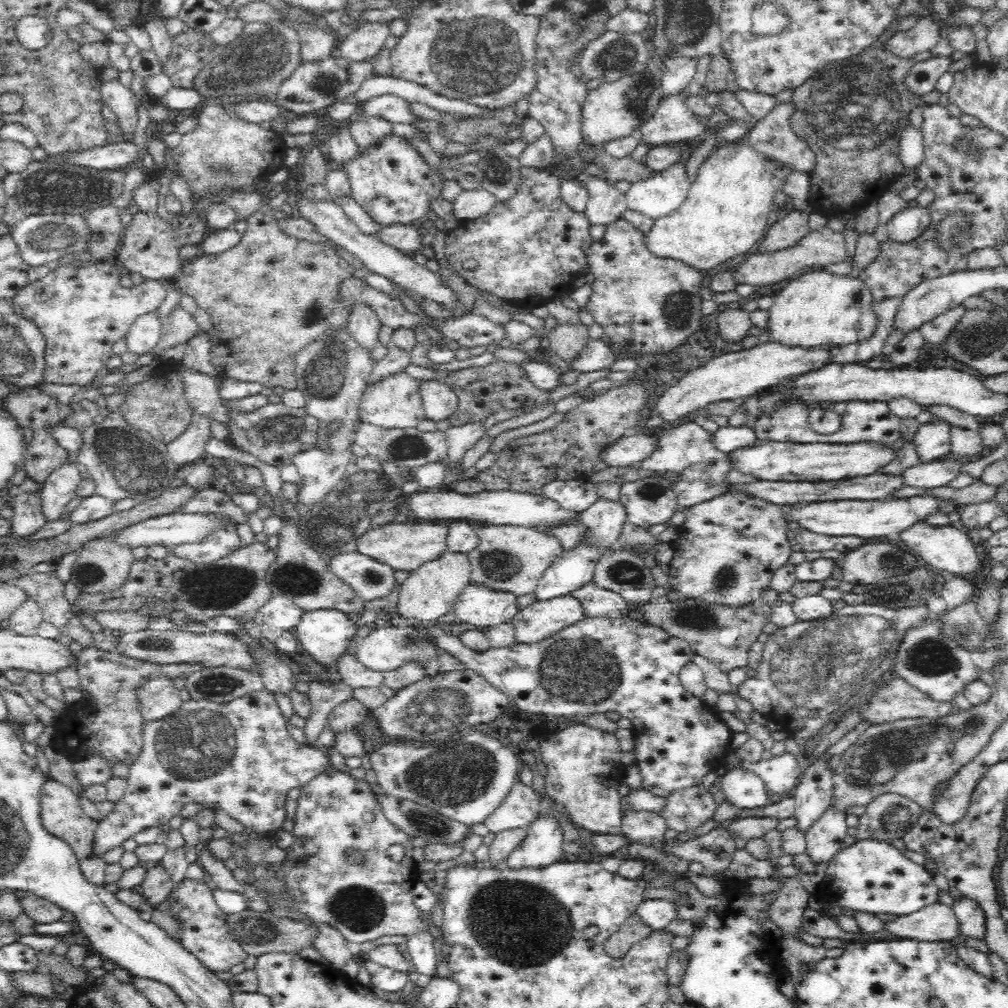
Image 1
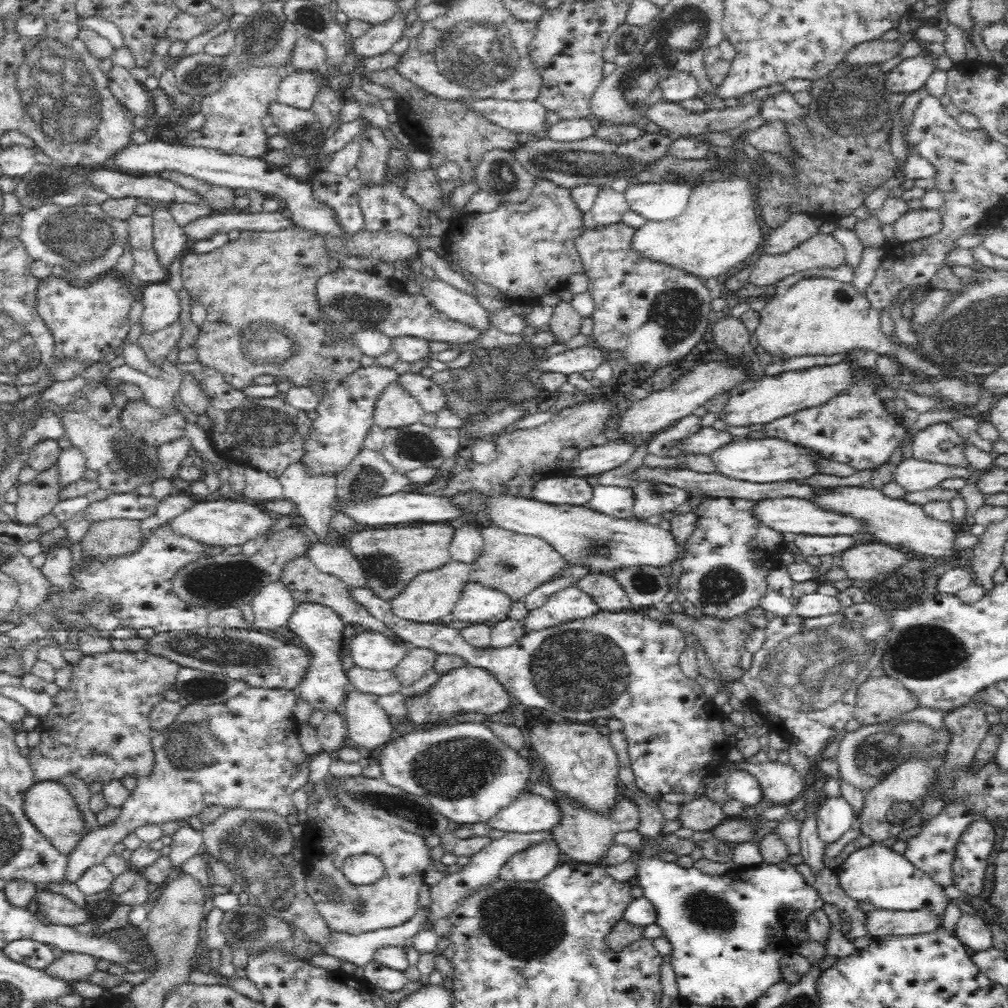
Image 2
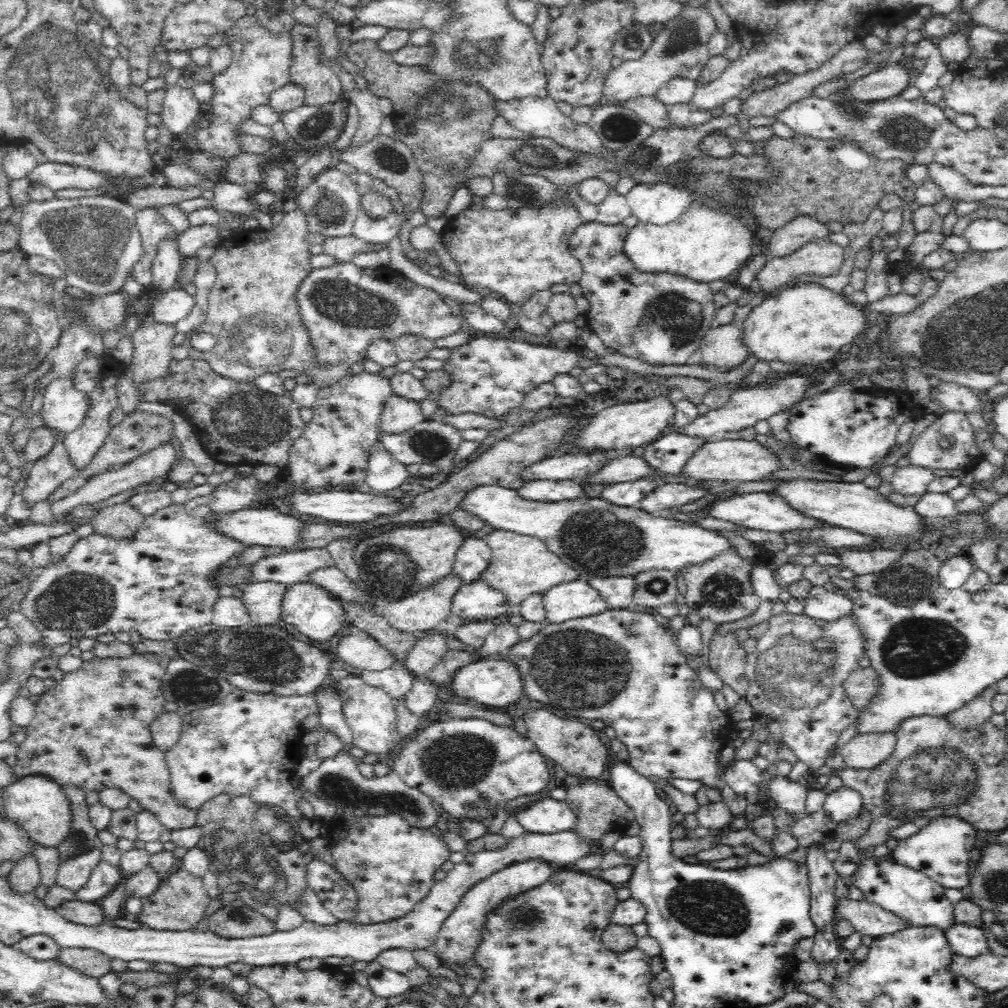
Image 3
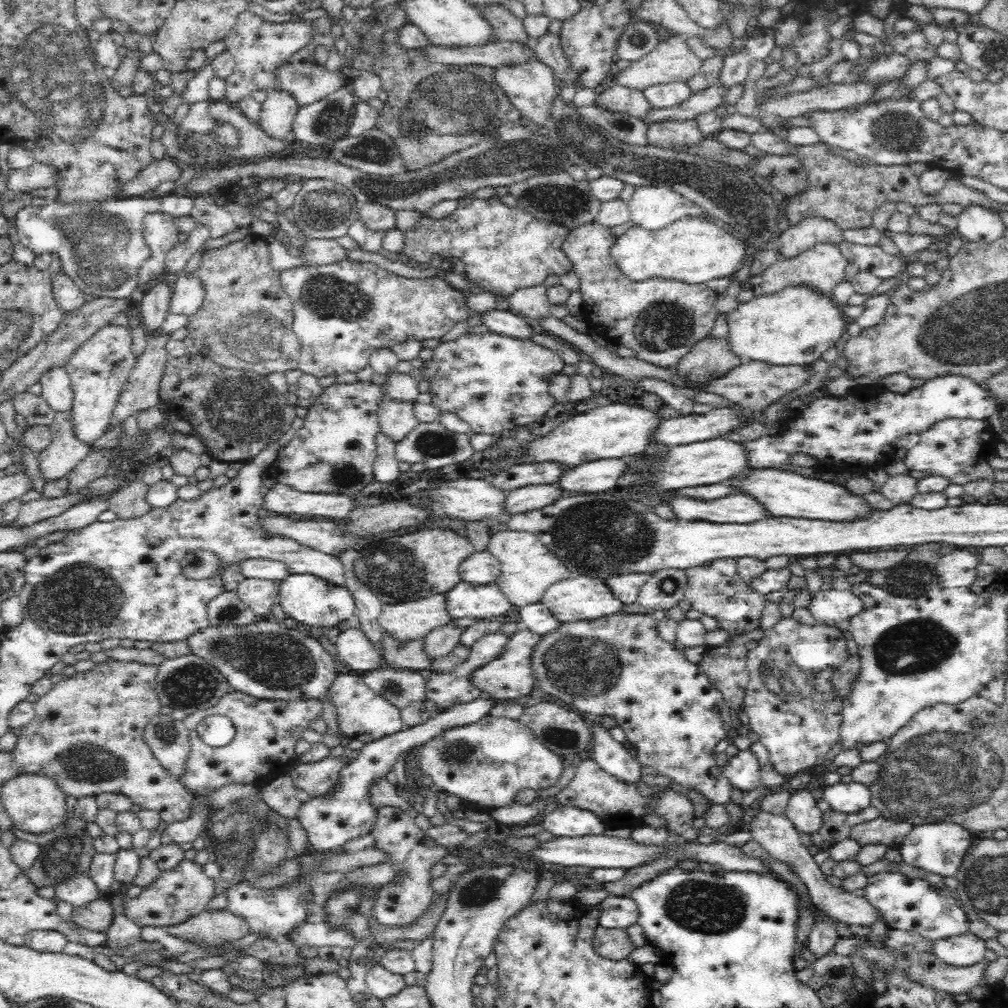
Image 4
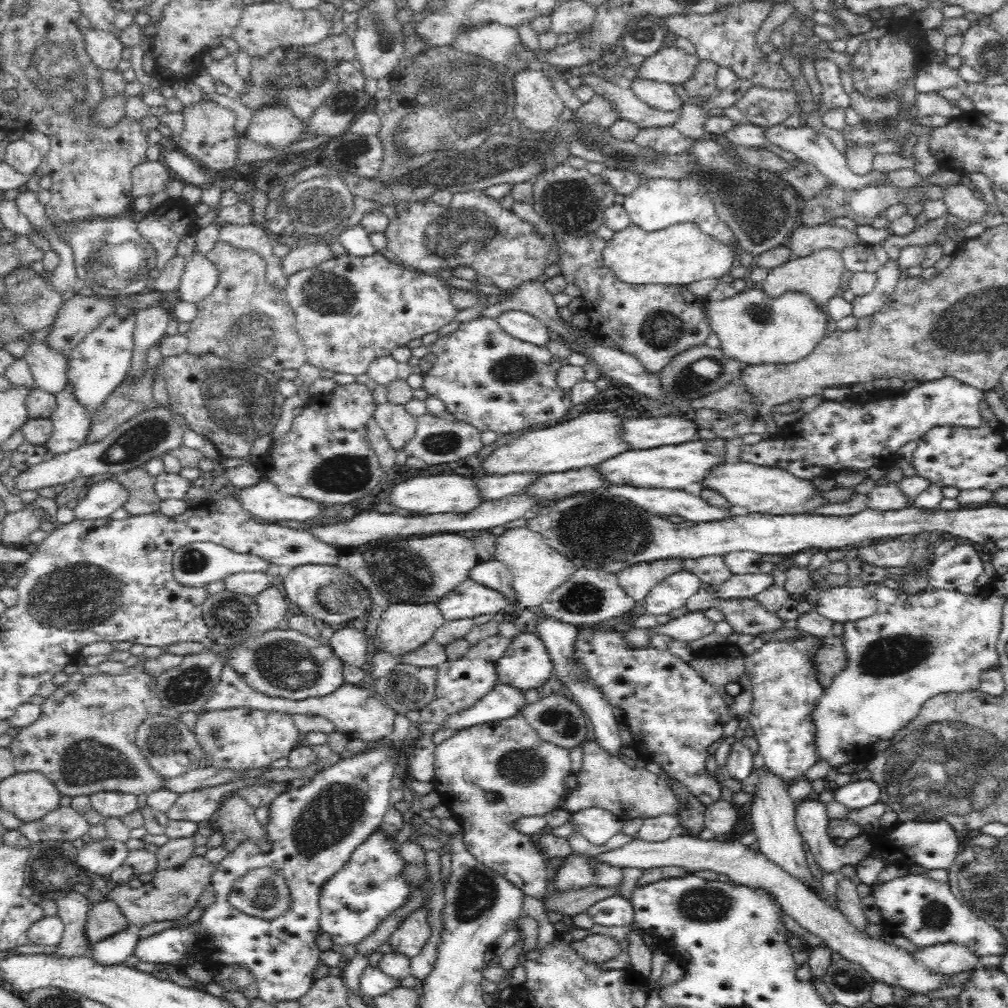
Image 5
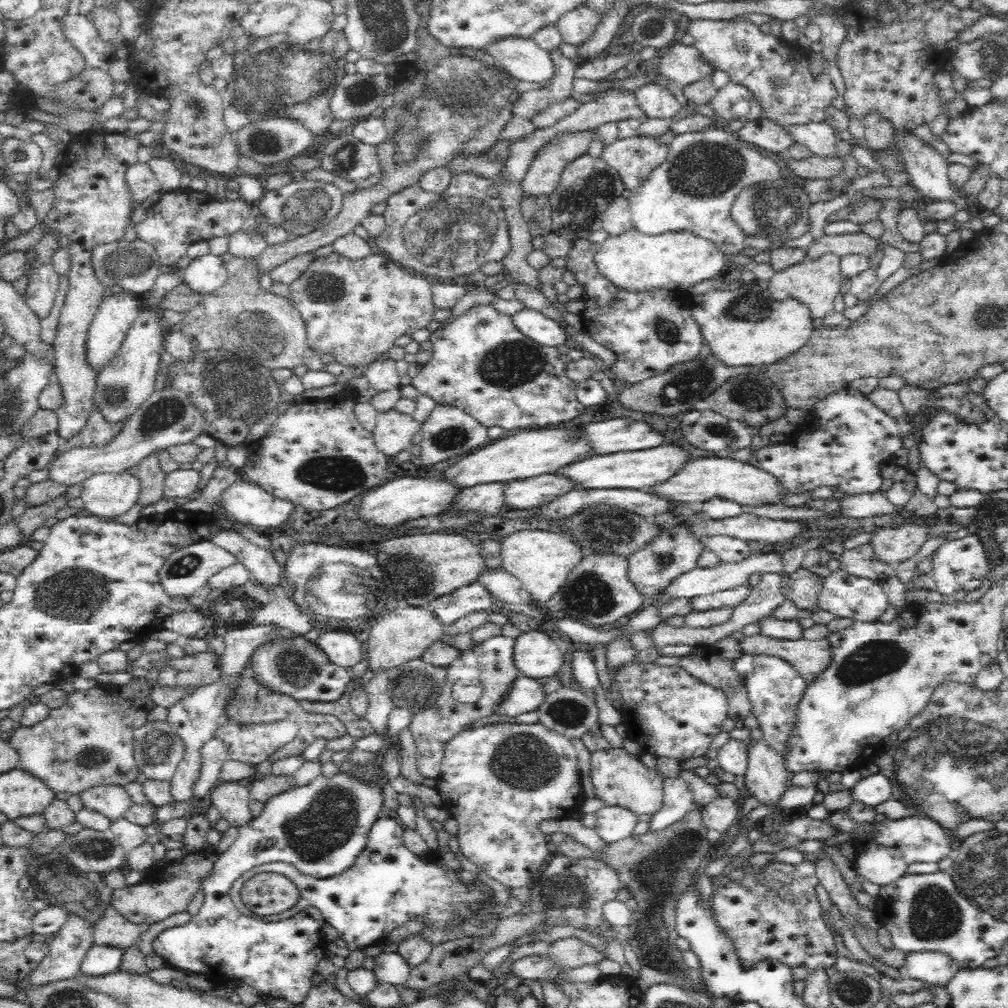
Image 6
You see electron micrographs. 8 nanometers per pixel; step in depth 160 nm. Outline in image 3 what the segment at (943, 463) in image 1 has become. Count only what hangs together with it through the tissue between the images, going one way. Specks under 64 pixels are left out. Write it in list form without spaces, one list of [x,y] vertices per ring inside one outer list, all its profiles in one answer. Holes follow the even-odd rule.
[[[910,464],[906,468],[897,468],[889,483],[893,492],[912,496],[926,491],[928,484],[934,480],[934,477],[932,469],[920,468]]]

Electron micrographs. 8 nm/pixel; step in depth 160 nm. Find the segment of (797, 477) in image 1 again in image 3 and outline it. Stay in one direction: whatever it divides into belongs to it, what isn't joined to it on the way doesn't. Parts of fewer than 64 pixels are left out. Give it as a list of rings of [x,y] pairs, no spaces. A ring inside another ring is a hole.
[[[716,437],[702,444],[697,452],[686,462],[682,475],[688,480],[713,481],[720,482],[754,482],[762,480],[780,469],[780,461],[776,454],[768,451],[768,448],[762,446],[755,440],[744,439],[725,439]]]

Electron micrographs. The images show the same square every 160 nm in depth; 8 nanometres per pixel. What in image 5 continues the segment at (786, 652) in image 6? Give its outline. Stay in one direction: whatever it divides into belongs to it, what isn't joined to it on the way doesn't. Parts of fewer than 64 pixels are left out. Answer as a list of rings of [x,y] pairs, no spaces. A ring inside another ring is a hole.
[[[832,632],[826,637],[820,637],[819,650],[813,659],[813,666],[817,671],[817,680],[826,690],[834,678],[843,672],[847,664],[847,654],[843,651],[841,637],[836,637]]]

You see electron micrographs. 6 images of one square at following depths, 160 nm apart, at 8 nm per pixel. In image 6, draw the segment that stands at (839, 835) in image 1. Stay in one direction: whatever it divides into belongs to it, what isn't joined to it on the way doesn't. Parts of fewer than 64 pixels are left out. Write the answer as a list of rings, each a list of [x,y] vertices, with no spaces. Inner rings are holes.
[[[878,772],[862,777],[849,792],[854,801],[874,808],[890,800],[893,794],[892,790],[891,780]]]

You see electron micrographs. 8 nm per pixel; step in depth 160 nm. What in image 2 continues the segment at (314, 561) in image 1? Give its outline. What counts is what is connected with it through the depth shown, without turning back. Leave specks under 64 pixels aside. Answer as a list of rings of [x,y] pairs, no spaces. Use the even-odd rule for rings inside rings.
[[[306,552],[290,559],[281,570],[279,576],[279,582],[281,582],[294,597],[297,604],[300,602],[313,602],[314,604],[323,604],[328,608],[331,608],[334,612],[337,612],[345,622],[346,625],[352,625],[359,631],[376,631],[383,633],[386,638],[396,643],[398,642],[397,635],[392,629],[388,628],[384,622],[374,618],[361,604],[354,601],[350,597],[350,591],[347,589],[349,586],[343,583],[338,577],[331,574],[324,574],[314,566],[314,563],[310,562],[310,559],[306,558]]]

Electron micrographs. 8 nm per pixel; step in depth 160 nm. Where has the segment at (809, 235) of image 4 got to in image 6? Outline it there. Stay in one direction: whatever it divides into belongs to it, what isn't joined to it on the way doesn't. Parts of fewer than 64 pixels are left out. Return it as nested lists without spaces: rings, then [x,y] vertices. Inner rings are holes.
[[[864,233],[836,234],[836,236],[824,234],[820,240],[812,241],[805,252],[809,261],[818,260],[824,254],[832,254],[839,258],[862,254],[870,258],[876,252],[880,243],[881,240],[870,238]]]

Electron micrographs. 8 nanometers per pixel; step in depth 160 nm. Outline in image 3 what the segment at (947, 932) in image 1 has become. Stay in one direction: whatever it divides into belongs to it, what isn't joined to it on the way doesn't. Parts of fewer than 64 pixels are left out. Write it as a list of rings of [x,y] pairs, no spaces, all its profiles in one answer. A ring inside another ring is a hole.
[[[842,897],[840,900],[835,900],[835,909],[840,914],[839,918],[850,921],[860,935],[876,938],[901,932],[900,930],[909,927],[902,918],[898,918],[898,915],[865,899],[856,901]]]

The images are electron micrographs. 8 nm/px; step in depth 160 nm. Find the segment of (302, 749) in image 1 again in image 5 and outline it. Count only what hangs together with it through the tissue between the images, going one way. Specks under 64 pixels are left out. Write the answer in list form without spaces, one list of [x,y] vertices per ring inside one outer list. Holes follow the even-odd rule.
[[[246,706],[202,714],[198,718],[194,733],[203,758],[209,760],[209,766],[212,768],[242,770],[267,767],[278,758],[286,758],[292,749],[299,746],[299,732],[290,715],[270,713]],[[78,891],[69,892],[57,901],[57,916],[64,923],[62,940],[55,945],[58,957],[72,959],[84,957],[90,951],[90,940],[86,936],[85,918],[92,906],[90,899]]]

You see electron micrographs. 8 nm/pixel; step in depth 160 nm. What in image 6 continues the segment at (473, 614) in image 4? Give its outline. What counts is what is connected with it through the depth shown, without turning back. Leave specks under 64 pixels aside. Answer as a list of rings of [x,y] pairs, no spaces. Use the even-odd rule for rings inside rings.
[[[477,580],[430,601],[425,608],[434,613],[445,627],[466,614],[489,612],[495,609],[490,591]]]

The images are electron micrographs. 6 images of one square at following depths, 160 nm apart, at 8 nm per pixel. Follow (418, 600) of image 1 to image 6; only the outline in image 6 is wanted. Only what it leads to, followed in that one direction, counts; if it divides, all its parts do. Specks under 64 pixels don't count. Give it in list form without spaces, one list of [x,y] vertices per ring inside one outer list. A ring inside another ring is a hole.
[[[402,604],[377,620],[369,632],[368,638],[368,669],[376,672],[389,671],[410,660],[421,658],[433,642],[440,639],[444,633],[444,625],[434,613],[425,607]]]

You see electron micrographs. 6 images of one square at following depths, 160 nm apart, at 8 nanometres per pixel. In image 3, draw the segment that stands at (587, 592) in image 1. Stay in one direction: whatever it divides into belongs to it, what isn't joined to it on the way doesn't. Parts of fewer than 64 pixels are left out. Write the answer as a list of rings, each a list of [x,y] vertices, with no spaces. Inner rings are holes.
[[[605,576],[586,578],[597,589],[609,608],[628,609],[633,602],[635,584],[633,576]]]

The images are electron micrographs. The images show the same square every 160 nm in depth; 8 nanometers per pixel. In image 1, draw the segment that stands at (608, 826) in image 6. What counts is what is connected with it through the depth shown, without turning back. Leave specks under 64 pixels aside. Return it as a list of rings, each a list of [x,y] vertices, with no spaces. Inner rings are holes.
[[[519,780],[518,784],[514,784],[510,788],[508,796],[499,808],[489,814],[483,820],[483,823],[489,832],[494,834],[513,828],[529,826],[544,811],[540,807],[540,803],[540,797],[534,790],[525,786]]]

